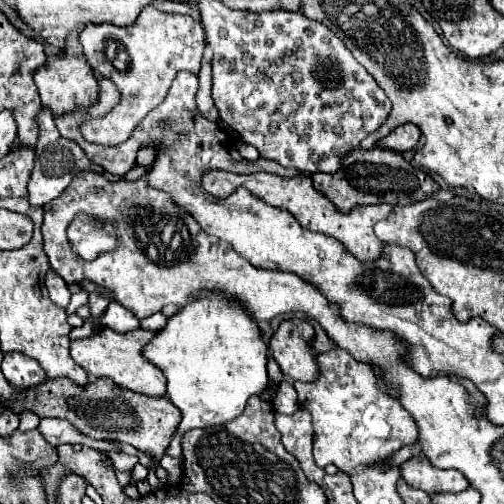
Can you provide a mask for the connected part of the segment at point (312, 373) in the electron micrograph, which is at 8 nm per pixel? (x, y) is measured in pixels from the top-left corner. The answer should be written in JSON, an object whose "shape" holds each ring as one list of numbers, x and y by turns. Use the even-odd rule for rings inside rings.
{"shape":[[282,320,280,328,272,334,268,348,272,358,278,362,280,372,288,380,312,382,318,378,318,366,314,354,308,350,308,340,314,336,314,328,300,320]]}

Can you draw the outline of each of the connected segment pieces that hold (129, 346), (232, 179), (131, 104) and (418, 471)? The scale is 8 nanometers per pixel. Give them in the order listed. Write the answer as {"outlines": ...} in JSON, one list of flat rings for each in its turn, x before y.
{"outlines":[[[102,328,84,340,74,340,70,344,70,354,72,354,74,362,78,366,82,366,94,378,108,376,118,386,128,388,132,392,140,392,146,396,164,396,166,376,162,374,162,370,158,370,158,366,154,366,152,362,146,362,146,358,142,358,142,346,146,346,146,342,150,342,150,338,154,338,154,330,136,328,136,330,120,334,110,328]],[[206,170,202,174,202,188,204,192,212,194,214,198,226,198,230,196,238,186,244,186,250,190,256,198,264,200,270,206,288,210,302,228,312,232,322,232,326,236,336,238,346,252,350,252,358,260,374,260,382,254,382,242,374,234,374,224,382,218,386,218,392,212,390,204,374,204,374,206,354,206,348,214,342,214,336,210,336,206,314,188,312,180,308,176,294,176,294,178,280,178,268,172,252,172,252,174,232,174,222,170]],[[146,6,132,26,86,26,80,32,80,44,90,68,102,76,112,78,120,92,120,102,106,116,86,120,80,126,80,132,88,142,114,146,126,142,136,124,166,98,168,88,180,70,200,70,204,28,188,14,172,14,156,10,154,6]],[[420,452,418,456,406,460,400,466,400,474,408,486,420,488,428,494,436,492,462,492,470,484,458,470,440,470,430,464,430,460]]]}

